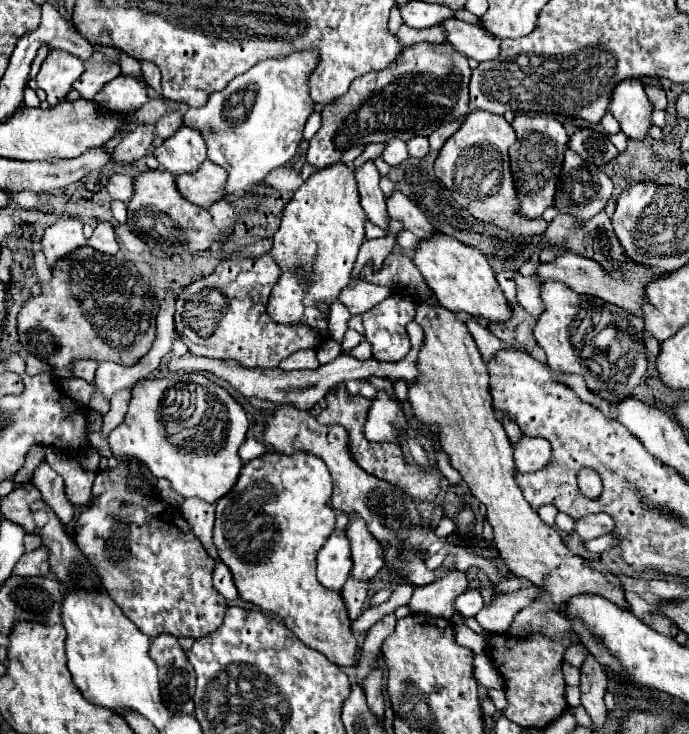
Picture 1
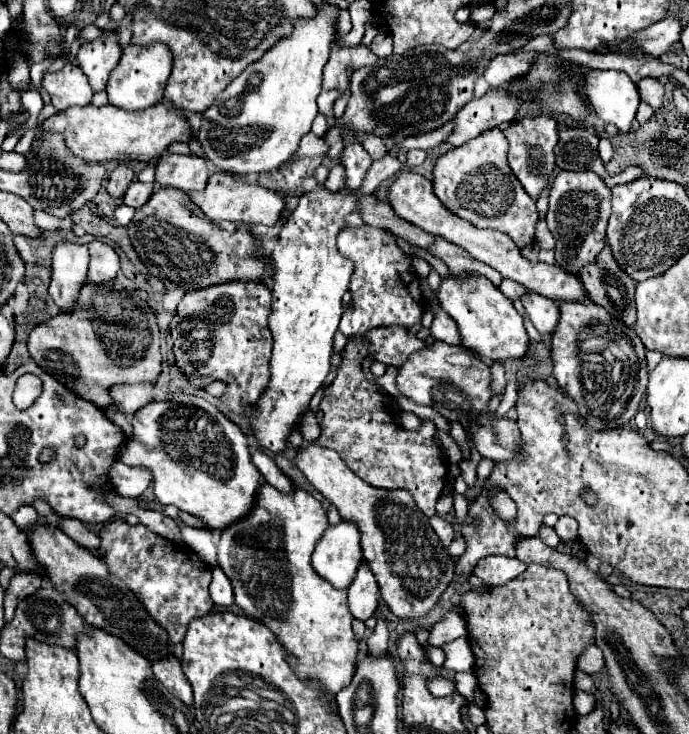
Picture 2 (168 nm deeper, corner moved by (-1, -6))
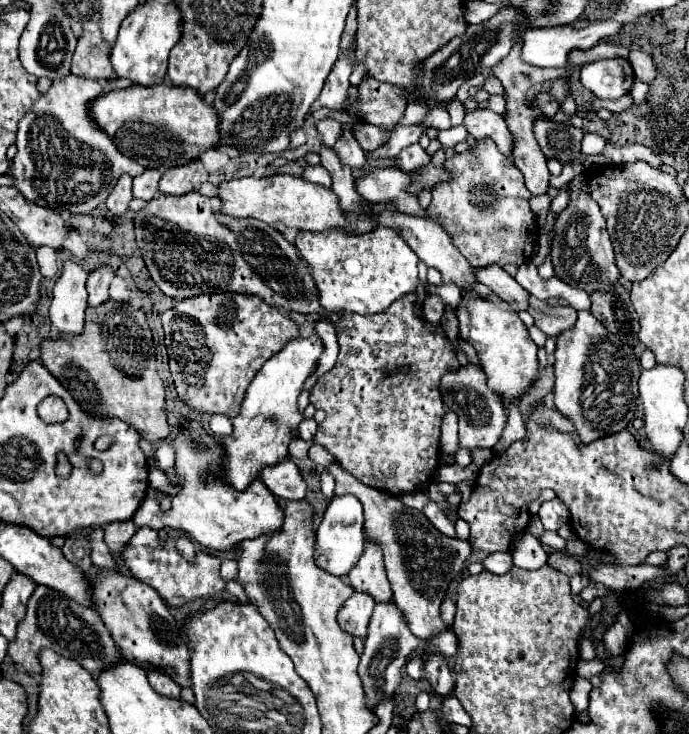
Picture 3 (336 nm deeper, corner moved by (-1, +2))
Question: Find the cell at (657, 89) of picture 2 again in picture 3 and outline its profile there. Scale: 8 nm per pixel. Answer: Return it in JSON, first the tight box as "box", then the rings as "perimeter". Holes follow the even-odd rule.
{"box":[629,51,655,83],"perimeter":[[[631,51],[629,53],[629,63],[635,71],[635,77],[643,83],[653,83],[655,79],[655,65],[653,65],[653,59],[651,55],[643,53],[643,51]]]}

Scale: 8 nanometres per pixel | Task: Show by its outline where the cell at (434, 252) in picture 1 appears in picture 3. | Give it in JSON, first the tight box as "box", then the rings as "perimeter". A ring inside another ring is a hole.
{"box":[455,293,539,403],"perimeter":[[[463,293],[455,315],[459,319],[459,335],[461,339],[469,341],[475,347],[481,367],[487,373],[489,387],[495,393],[503,393],[505,403],[513,397],[519,397],[539,375],[537,373],[537,349],[539,347],[529,337],[527,327],[517,317],[513,307],[507,301],[499,299],[497,295],[493,295],[493,299],[489,301],[479,295],[473,297],[471,293]]]}

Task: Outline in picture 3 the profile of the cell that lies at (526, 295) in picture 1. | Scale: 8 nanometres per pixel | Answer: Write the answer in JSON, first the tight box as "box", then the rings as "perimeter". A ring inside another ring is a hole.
{"box":[527,297,575,335],"perimeter":[[[529,297],[529,309],[527,309],[533,319],[535,327],[539,327],[545,335],[559,335],[565,329],[571,329],[575,325],[575,309],[573,307],[549,307],[545,301],[537,297]]]}

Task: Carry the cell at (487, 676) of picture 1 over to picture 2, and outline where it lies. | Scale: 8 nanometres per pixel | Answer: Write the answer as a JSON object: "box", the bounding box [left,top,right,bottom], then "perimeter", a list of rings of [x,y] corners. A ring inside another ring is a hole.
{"box":[427,677,455,697],"perimeter":[[[431,677],[427,681],[427,689],[433,697],[447,697],[447,695],[453,695],[455,693],[455,683],[453,681],[447,681],[443,677]]]}

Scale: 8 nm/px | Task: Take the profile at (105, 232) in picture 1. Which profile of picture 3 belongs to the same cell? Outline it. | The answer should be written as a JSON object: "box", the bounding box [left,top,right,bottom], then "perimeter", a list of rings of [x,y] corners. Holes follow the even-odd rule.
{"box":[87,265,115,305],"perimeter":[[[99,265],[89,273],[87,279],[87,293],[89,293],[89,305],[99,305],[107,301],[107,289],[115,277],[115,269],[109,265]]]}

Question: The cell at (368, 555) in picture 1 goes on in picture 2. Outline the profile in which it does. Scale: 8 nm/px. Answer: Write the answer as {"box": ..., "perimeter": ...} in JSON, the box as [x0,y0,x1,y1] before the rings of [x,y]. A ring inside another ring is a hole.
{"box":[347,565,379,621],"perimeter":[[[367,565],[359,567],[355,581],[351,583],[347,591],[349,591],[347,605],[351,615],[359,621],[367,621],[369,617],[373,617],[377,599],[379,599],[379,585]]]}

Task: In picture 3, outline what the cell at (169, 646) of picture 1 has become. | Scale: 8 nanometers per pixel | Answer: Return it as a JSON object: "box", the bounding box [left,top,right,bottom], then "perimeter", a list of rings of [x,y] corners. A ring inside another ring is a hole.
{"box":[149,669,181,697],"perimeter":[[[159,669],[149,671],[149,683],[153,685],[153,689],[157,689],[157,693],[165,693],[165,697],[179,697],[181,695],[181,685],[173,677],[169,677],[167,673],[161,673]]]}

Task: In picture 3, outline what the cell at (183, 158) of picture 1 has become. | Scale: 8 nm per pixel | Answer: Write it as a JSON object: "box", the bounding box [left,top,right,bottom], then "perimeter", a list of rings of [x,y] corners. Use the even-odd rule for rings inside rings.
{"box":[159,159,209,195],"perimeter":[[[193,159],[185,165],[169,167],[159,181],[159,191],[169,193],[169,195],[185,195],[185,193],[197,191],[201,187],[201,183],[205,183],[207,179],[209,179],[209,175],[207,175],[201,159]]]}

